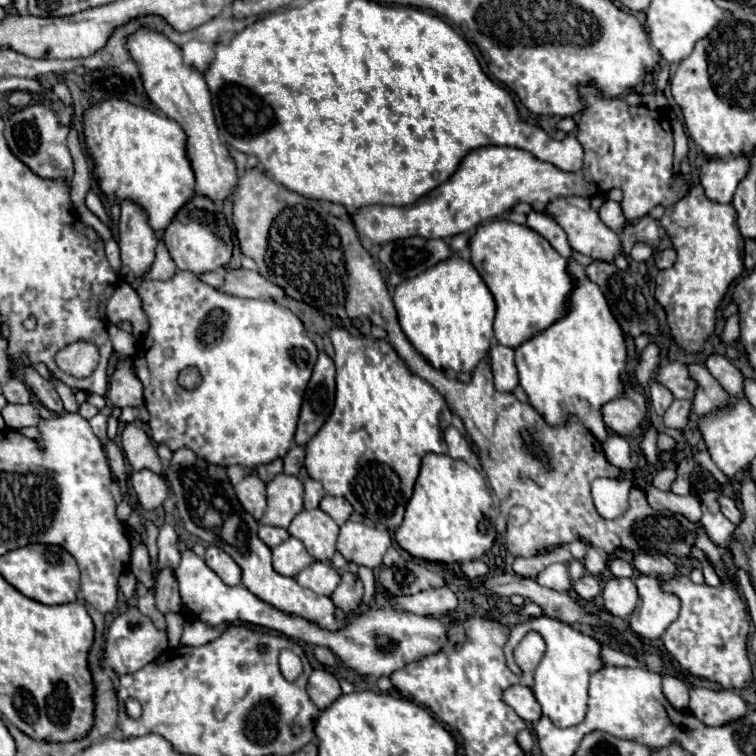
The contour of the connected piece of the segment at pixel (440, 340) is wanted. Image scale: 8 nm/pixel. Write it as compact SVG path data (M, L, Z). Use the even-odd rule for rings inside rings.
M460 256L446 258L432 270L398 284L394 306L410 344L438 370L472 372L492 344L494 298L474 266Z

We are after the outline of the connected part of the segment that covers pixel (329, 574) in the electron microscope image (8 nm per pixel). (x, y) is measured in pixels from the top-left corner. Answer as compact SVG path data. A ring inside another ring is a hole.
M312 562L296 576L296 582L320 596L330 596L340 582L340 574L326 562Z

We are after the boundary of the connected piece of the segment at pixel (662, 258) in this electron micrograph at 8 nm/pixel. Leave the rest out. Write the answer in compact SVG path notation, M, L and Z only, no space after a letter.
M666 248L666 250L654 254L654 262L656 262L656 268L658 268L658 270L670 268L670 266L674 264L674 260L676 260L676 252L674 252L674 248Z

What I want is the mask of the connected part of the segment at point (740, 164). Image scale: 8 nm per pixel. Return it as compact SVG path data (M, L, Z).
M734 156L734 158L710 158L700 168L700 184L710 200L728 204L736 192L738 182L748 172L748 158Z

